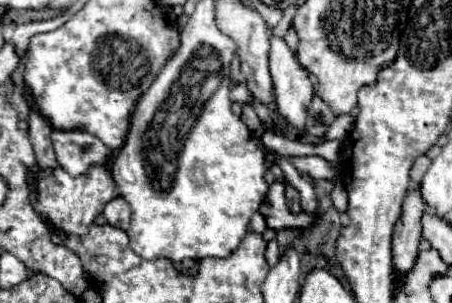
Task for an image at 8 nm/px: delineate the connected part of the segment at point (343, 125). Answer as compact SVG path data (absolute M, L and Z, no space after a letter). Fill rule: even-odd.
M339 115L335 119L335 123L329 127L329 131L323 135L323 139L345 139L347 133L351 131L353 123L355 123L355 117L351 117L351 115Z

